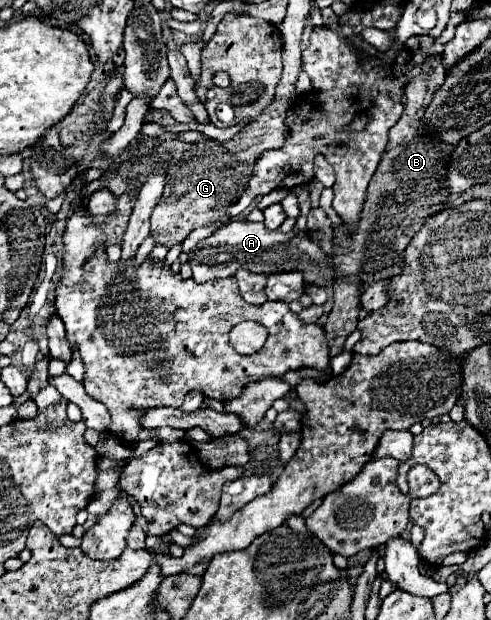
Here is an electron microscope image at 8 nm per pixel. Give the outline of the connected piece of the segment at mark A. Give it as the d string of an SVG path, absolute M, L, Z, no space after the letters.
M304 214L298 216L294 230L288 234L282 234L280 230L268 230L262 222L232 220L226 226L220 226L212 236L198 242L192 252L188 252L188 264L194 272L192 278L196 282L208 282L214 278L234 276L236 270L240 270L240 268L250 270L250 272L260 272L260 274L300 270L306 274L308 284L322 286L326 254L322 252L322 248L314 240L296 238L298 230L308 230Z

